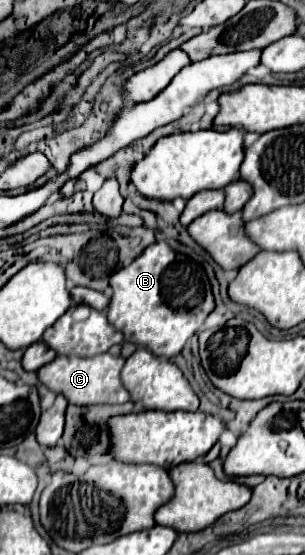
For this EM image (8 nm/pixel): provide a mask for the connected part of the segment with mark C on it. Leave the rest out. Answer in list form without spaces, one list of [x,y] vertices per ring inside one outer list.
[[[100,354],[92,358],[78,358],[78,356],[56,356],[50,364],[42,366],[36,374],[38,380],[52,390],[54,394],[62,394],[68,398],[68,404],[76,406],[90,406],[90,404],[124,404],[130,400],[130,394],[124,390],[120,382],[120,370],[124,366],[122,356]]]

